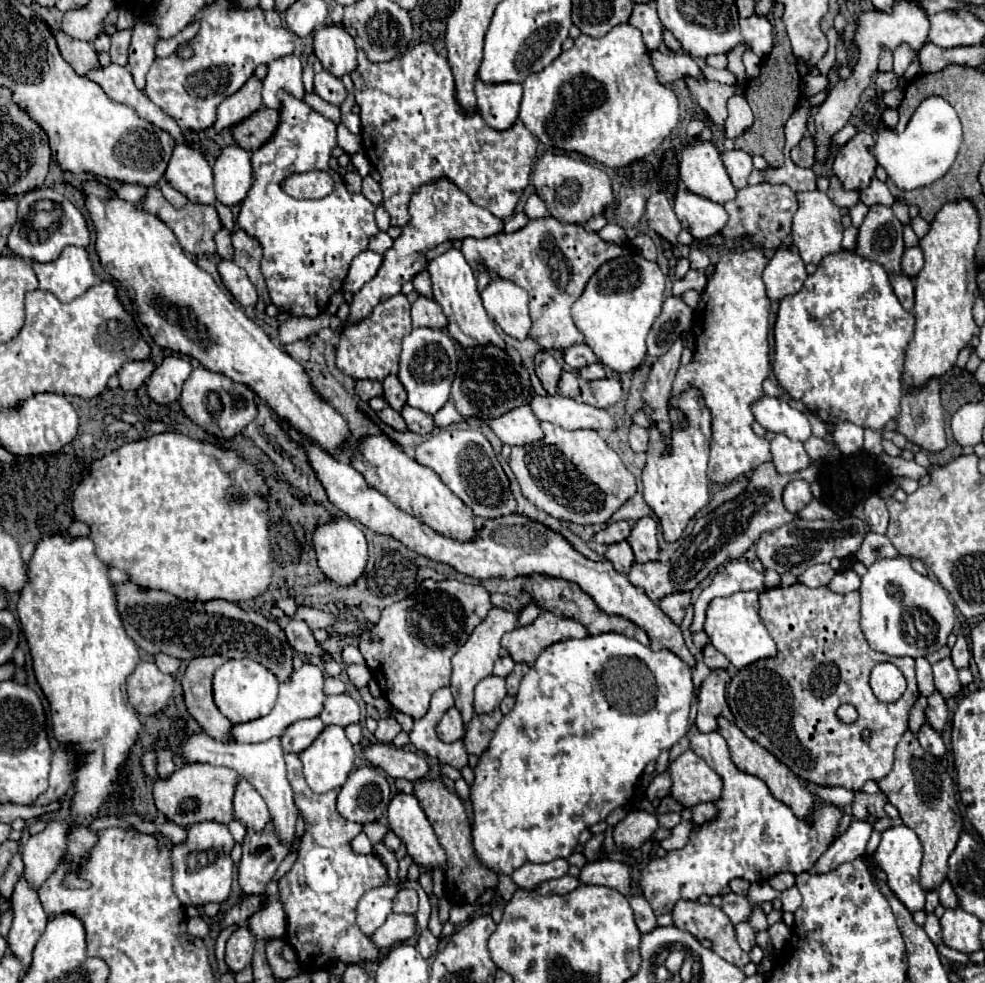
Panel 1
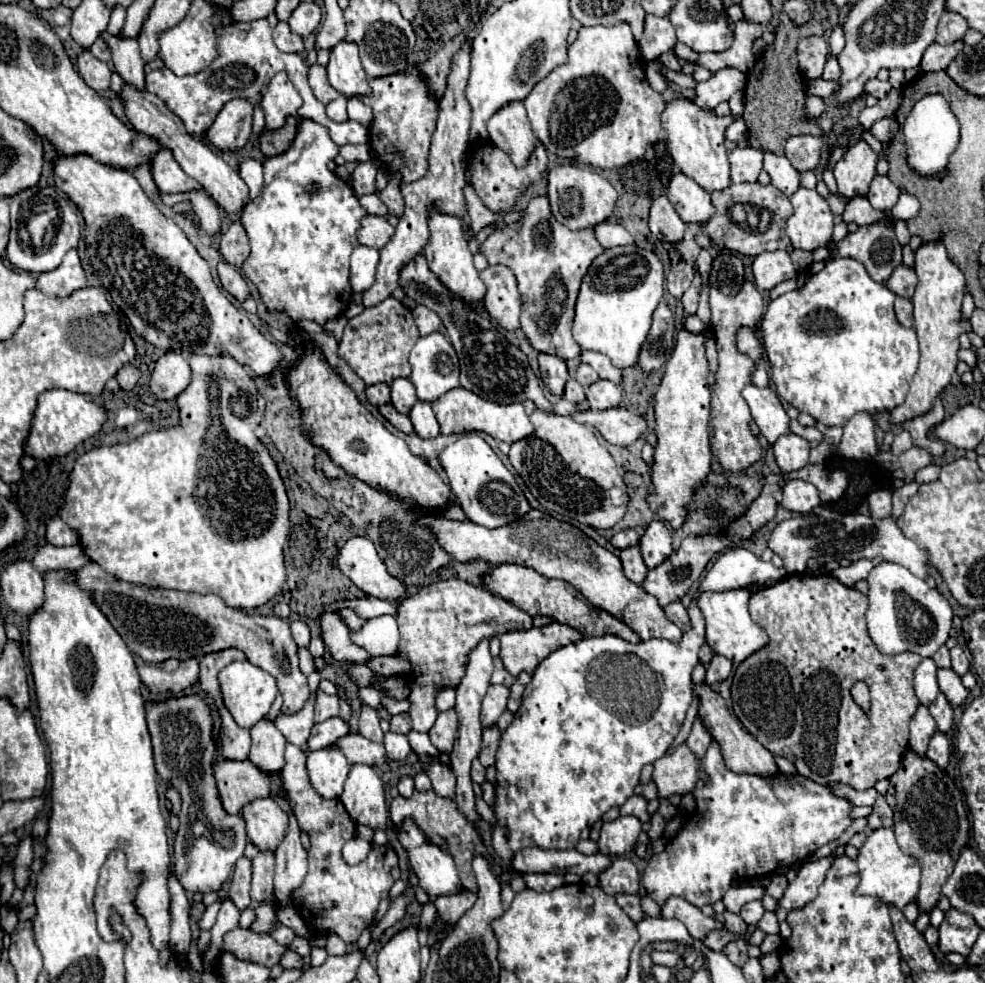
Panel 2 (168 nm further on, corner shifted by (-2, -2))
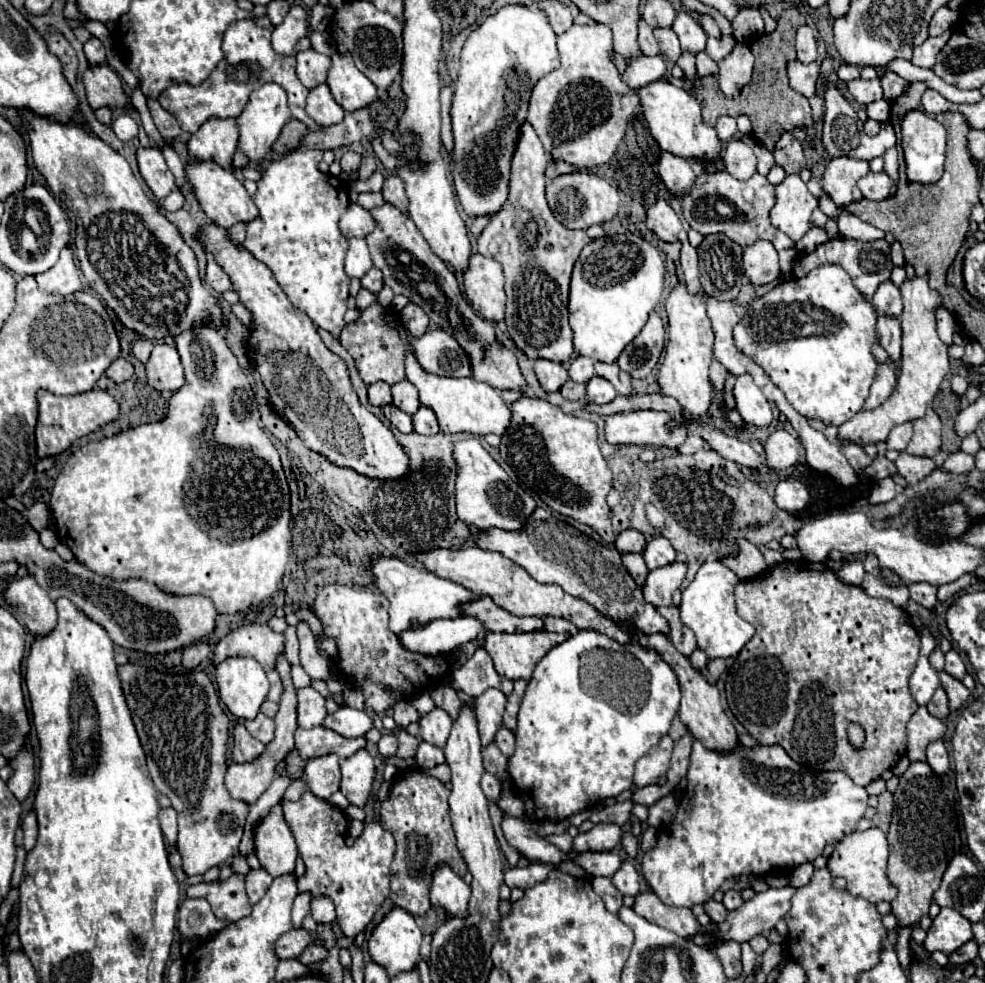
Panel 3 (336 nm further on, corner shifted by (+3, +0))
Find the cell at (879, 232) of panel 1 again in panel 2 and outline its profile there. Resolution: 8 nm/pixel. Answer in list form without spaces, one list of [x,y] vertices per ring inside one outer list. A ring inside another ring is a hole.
[[[874,223],[874,225],[858,227],[858,231],[848,233],[842,241],[830,243],[828,249],[830,249],[830,257],[828,257],[826,261],[814,261],[814,263],[808,267],[808,273],[810,273],[810,275],[816,275],[816,273],[824,267],[824,263],[828,263],[828,261],[832,261],[832,259],[836,259],[836,257],[852,257],[852,259],[860,261],[860,263],[866,267],[868,275],[870,275],[876,283],[886,283],[886,281],[890,279],[892,271],[894,271],[898,265],[902,265],[902,247],[900,247],[900,243],[898,243],[898,239],[896,239],[896,235],[894,235],[894,229],[888,227],[888,225],[884,225],[884,223]]]

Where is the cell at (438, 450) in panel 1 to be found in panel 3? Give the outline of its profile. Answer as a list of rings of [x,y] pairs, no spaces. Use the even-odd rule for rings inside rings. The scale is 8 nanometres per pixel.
[[[471,437],[465,441],[457,441],[457,445],[453,445],[453,461],[457,461],[457,481],[455,481],[457,515],[463,523],[467,523],[467,527],[471,527],[473,531],[481,531],[487,527],[513,531],[525,525],[527,517],[537,507],[535,499],[509,481],[509,475],[481,447],[477,439]]]

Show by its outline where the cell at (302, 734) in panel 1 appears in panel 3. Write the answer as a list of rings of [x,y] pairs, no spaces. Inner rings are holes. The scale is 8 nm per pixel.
[[[343,705],[335,713],[325,717],[323,727],[333,729],[335,733],[339,733],[343,737],[361,737],[373,727],[373,721],[363,711],[357,711],[357,709]]]

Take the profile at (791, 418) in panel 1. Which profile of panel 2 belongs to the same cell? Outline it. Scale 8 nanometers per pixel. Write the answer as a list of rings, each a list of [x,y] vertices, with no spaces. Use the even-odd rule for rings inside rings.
[[[746,385],[742,389],[742,397],[748,403],[748,407],[752,411],[752,419],[760,427],[760,433],[768,439],[770,445],[774,445],[780,435],[790,433],[790,429],[788,429],[790,417],[786,415],[774,389],[770,389],[770,387],[758,389],[754,385]]]

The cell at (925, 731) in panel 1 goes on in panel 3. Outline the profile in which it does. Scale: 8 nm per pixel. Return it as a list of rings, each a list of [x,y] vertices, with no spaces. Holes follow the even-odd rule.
[[[931,741],[931,743],[929,743],[927,763],[931,765],[931,769],[933,769],[937,775],[947,773],[947,769],[949,769],[949,755],[947,755],[947,749],[945,749],[943,741]]]

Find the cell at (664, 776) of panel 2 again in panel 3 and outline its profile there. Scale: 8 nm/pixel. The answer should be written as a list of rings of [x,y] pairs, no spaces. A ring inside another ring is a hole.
[[[665,735],[659,745],[655,745],[653,749],[649,749],[647,755],[643,755],[637,765],[635,765],[635,785],[647,787],[647,785],[657,785],[661,777],[667,775],[669,771],[669,759],[673,753],[673,739],[669,735]]]

